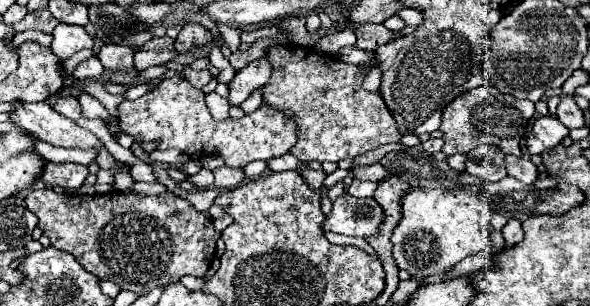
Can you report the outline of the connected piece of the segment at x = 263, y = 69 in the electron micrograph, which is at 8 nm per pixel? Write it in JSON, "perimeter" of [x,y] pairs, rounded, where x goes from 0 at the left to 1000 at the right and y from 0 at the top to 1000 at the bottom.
{"perimeter":[[[453,186],[432,193],[422,212],[415,212],[408,232],[402,232],[388,278],[388,337],[408,343],[419,324],[419,310],[425,310],[429,291],[436,291],[456,265],[459,232],[463,232],[463,219],[453,199]]]}

